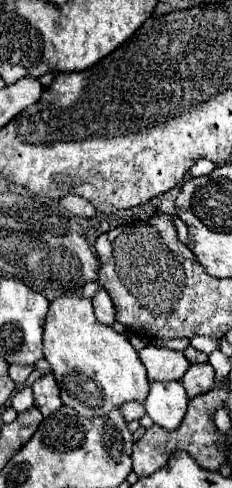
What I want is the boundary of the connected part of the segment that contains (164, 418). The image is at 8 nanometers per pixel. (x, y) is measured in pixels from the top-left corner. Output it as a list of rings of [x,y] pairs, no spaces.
[[[152,382],[150,394],[144,402],[146,414],[154,420],[154,424],[176,430],[186,414],[188,396],[184,392],[182,382]]]

